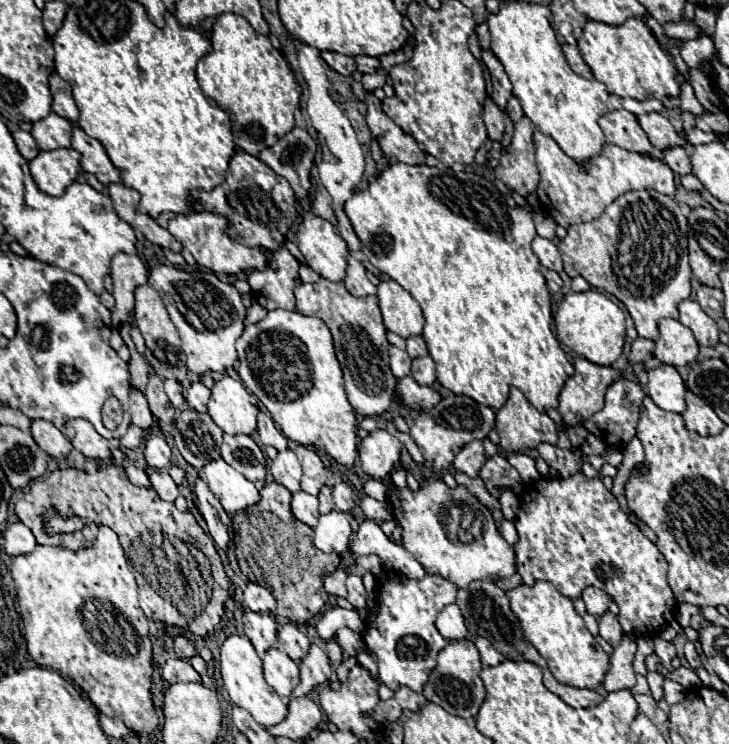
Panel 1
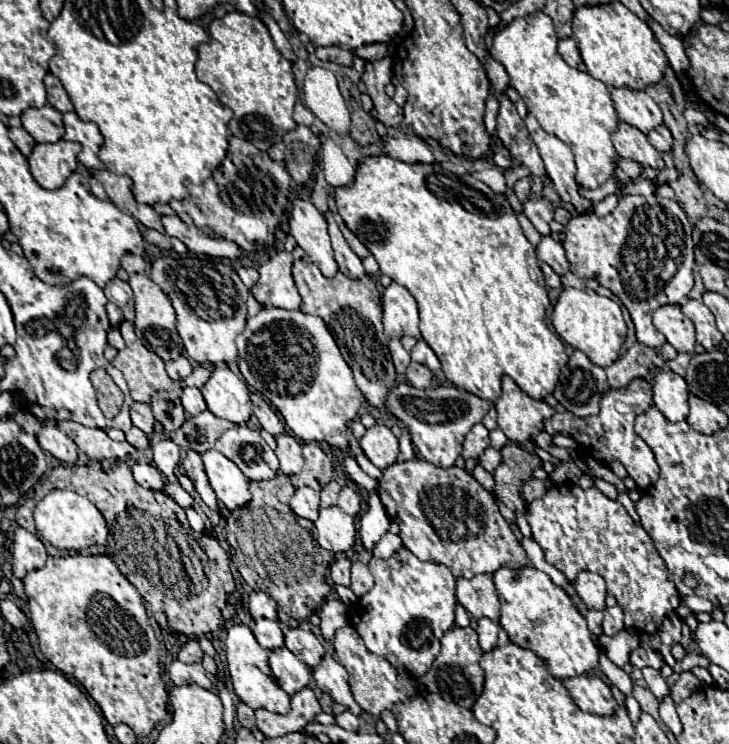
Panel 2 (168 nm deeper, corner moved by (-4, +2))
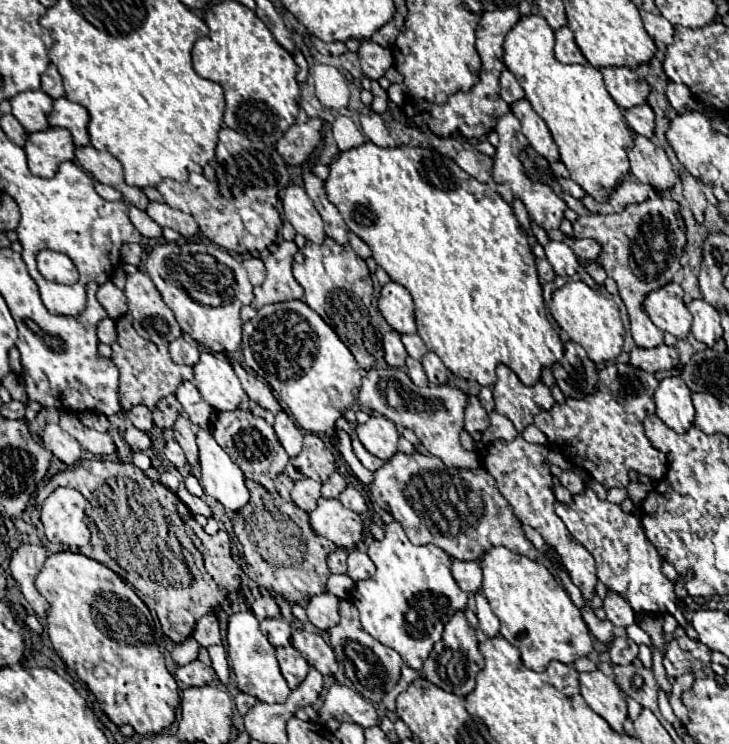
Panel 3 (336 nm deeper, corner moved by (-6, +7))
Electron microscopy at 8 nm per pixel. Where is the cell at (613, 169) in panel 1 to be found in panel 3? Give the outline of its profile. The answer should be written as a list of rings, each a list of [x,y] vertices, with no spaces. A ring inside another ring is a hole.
[[[526,99],[516,101],[514,105],[510,105],[512,113],[520,119],[522,123],[522,131],[526,135],[526,139],[530,141],[530,145],[548,161],[560,161],[560,153],[558,153],[558,145],[552,139],[552,133],[548,129],[548,125],[544,123],[544,119],[530,107],[530,103]]]

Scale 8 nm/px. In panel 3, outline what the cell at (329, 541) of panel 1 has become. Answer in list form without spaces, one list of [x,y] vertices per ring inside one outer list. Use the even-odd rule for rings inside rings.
[[[320,499],[318,507],[310,513],[310,525],[318,535],[330,539],[336,547],[342,547],[342,549],[356,547],[356,543],[362,539],[362,519],[360,519],[360,515],[346,509],[338,499]]]

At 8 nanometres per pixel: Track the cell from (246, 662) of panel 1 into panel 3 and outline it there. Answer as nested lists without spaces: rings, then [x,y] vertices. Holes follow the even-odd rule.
[[[234,613],[228,619],[226,639],[228,639],[228,659],[232,671],[236,673],[238,689],[266,703],[284,703],[290,695],[290,689],[280,673],[278,661],[274,657],[274,647],[262,635],[256,617],[252,613]]]

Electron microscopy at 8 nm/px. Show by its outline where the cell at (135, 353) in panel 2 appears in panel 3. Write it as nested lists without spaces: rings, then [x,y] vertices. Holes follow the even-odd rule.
[[[126,313],[116,321],[118,339],[112,343],[112,361],[120,369],[120,385],[122,385],[122,409],[130,409],[134,405],[146,405],[154,409],[158,399],[176,391],[176,387],[184,381],[182,371],[184,365],[178,365],[170,359],[168,347],[158,349],[152,341],[142,339],[132,327],[132,317]]]

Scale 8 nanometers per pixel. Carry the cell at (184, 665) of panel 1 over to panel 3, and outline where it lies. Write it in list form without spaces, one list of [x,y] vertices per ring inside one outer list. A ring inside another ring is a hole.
[[[192,661],[188,665],[176,667],[176,679],[184,687],[202,687],[214,681],[214,671],[202,661]]]

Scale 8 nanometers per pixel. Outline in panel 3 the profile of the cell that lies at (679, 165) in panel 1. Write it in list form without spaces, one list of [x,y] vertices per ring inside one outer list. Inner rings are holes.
[[[638,105],[634,109],[628,109],[624,111],[624,117],[630,125],[630,129],[634,129],[638,135],[644,135],[644,137],[652,137],[654,135],[654,111],[650,105]]]

